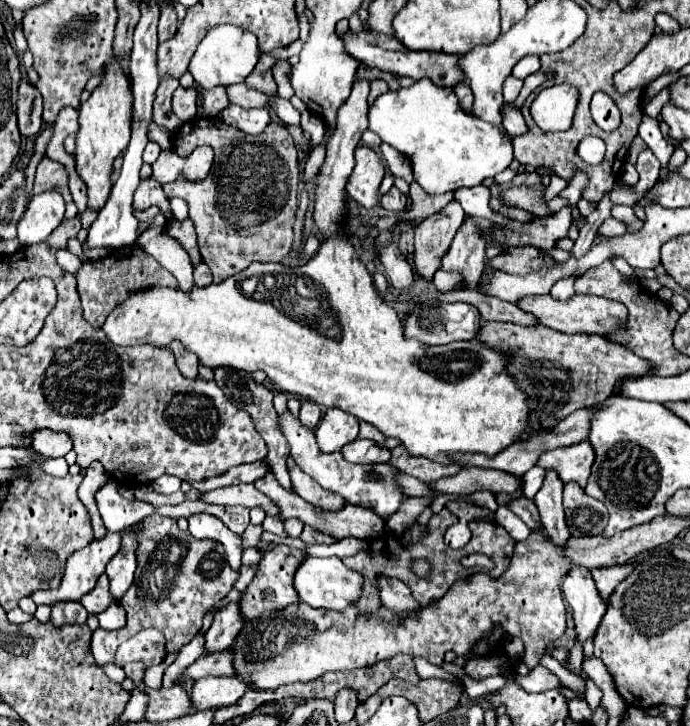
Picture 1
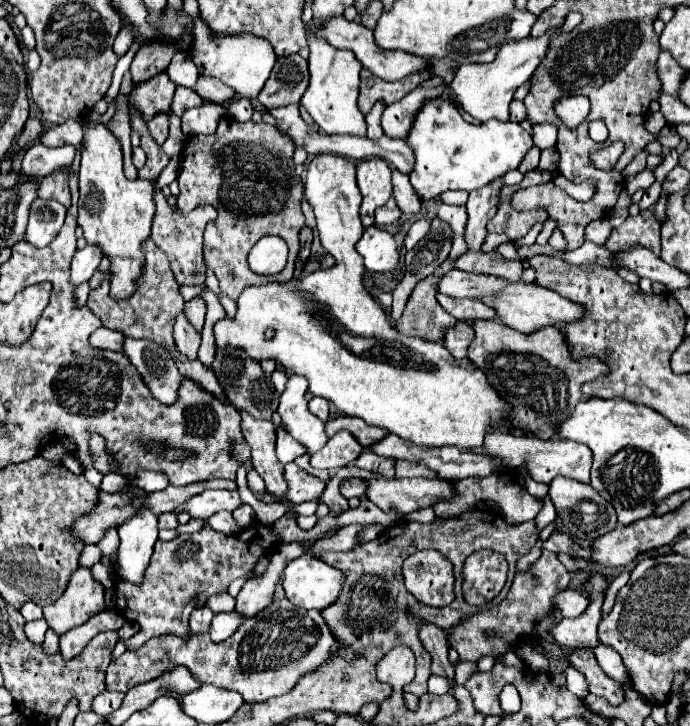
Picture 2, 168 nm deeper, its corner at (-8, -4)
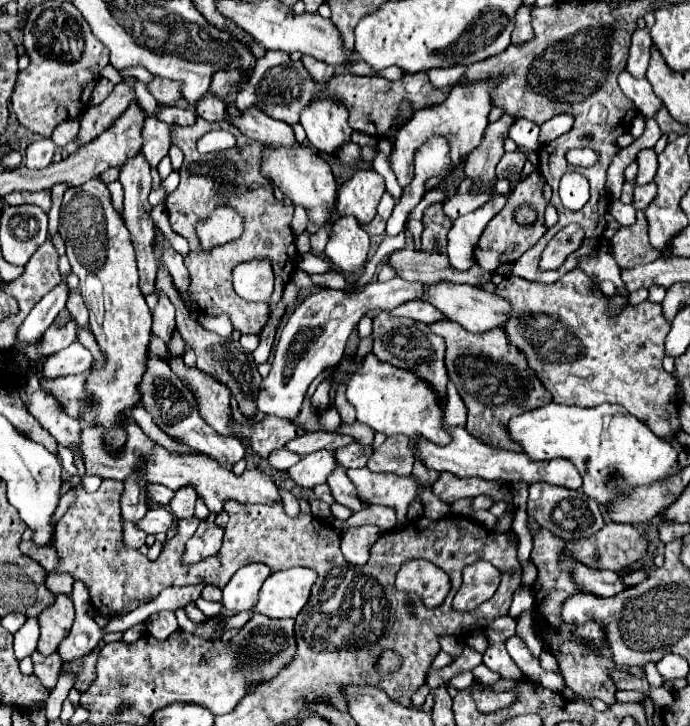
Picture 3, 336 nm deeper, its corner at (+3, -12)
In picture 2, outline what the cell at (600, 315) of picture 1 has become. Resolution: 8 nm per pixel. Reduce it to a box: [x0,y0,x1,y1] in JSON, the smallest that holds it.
[483,284,587,334]

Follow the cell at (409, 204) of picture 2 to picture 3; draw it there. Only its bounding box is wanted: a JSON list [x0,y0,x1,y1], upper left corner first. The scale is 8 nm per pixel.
[378,192,394,220]

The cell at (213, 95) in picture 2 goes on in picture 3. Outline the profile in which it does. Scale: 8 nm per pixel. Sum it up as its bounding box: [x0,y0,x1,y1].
[146,76,182,104]

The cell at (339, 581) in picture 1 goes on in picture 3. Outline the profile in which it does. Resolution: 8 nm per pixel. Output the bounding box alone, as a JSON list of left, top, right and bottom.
[250,568,316,618]

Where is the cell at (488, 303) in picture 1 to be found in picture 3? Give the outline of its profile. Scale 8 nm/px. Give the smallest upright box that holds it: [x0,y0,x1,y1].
[390,300,444,324]

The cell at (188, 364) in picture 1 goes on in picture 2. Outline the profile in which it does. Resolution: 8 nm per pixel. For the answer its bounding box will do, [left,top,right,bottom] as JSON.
[175,314,201,360]

